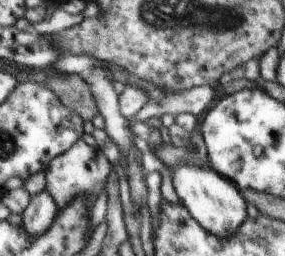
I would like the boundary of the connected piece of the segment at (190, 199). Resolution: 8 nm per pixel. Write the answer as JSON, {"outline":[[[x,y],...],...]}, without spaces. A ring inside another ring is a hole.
{"outline":[[[191,161],[172,169],[171,175],[180,203],[205,231],[213,233],[219,239],[229,239],[233,237],[233,233],[237,233],[237,229],[241,229],[241,225],[248,218],[247,203],[230,180],[221,177],[209,167],[198,166]]]}

